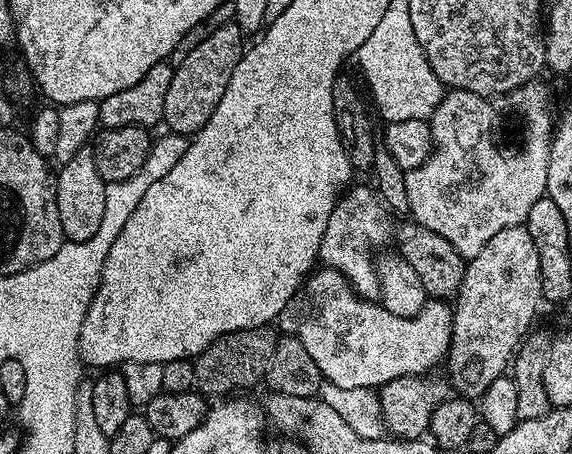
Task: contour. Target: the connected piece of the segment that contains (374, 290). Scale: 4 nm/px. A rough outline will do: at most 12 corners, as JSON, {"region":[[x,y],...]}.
{"region":[[370,186],[350,187],[321,238],[319,260],[376,299],[375,253],[392,217]]}

